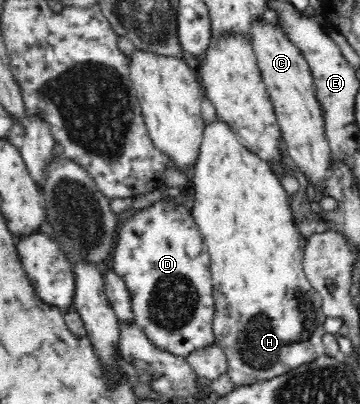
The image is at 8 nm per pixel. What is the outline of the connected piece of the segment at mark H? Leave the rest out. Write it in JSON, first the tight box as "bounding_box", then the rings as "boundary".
{"bounding_box":[191,120,327,385],"boundary":[[[216,120],[205,125],[203,138],[199,148],[199,157],[195,163],[194,177],[194,202],[191,209],[191,215],[198,225],[203,242],[208,247],[210,257],[211,281],[213,286],[212,296],[214,299],[215,315],[213,318],[214,343],[219,346],[227,356],[227,375],[235,385],[254,384],[258,380],[270,380],[276,376],[282,376],[290,372],[290,368],[295,369],[298,366],[312,362],[319,356],[325,354],[325,346],[322,342],[325,330],[323,327],[327,316],[321,309],[322,297],[316,292],[316,289],[310,284],[308,277],[303,271],[303,239],[298,232],[297,224],[294,223],[292,211],[290,211],[289,195],[284,191],[278,176],[271,169],[266,161],[262,160],[256,153],[240,144],[238,135],[228,127],[224,121]]]}

